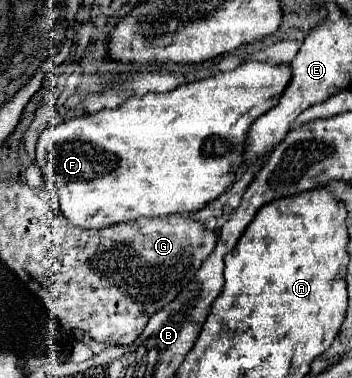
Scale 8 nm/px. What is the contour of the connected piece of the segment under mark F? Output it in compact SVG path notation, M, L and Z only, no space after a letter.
M248 60L232 72L182 84L164 94L132 96L120 108L104 108L92 116L78 116L60 126L46 128L36 146L36 166L42 170L48 186L58 190L66 218L80 228L102 228L142 216L202 210L232 186L236 170L244 164L242 156L252 122L278 104L290 76L290 64Z

